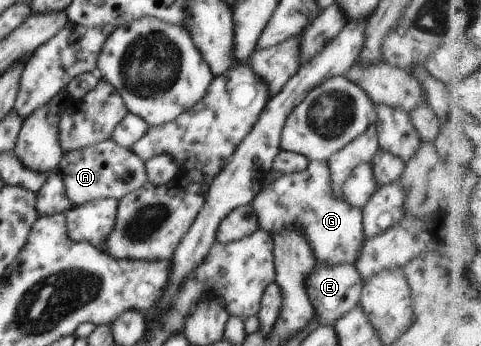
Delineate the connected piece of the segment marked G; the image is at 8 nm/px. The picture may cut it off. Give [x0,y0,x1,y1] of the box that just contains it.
[250,161,364,265]

